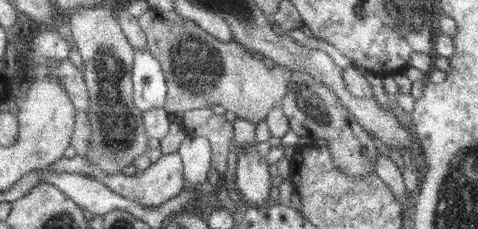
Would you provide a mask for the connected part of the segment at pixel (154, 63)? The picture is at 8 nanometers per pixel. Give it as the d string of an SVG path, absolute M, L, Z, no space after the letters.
M133 49L133 101L141 112L156 107L164 108L166 100L166 79L155 54L148 49Z

